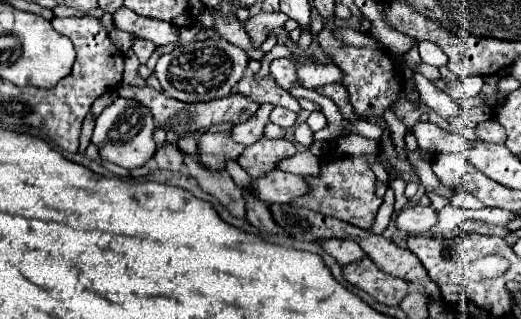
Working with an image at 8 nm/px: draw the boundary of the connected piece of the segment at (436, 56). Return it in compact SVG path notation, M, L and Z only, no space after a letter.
M420 41L418 49L420 49L420 59L424 63L436 65L436 67L442 67L448 63L448 55L434 41Z

